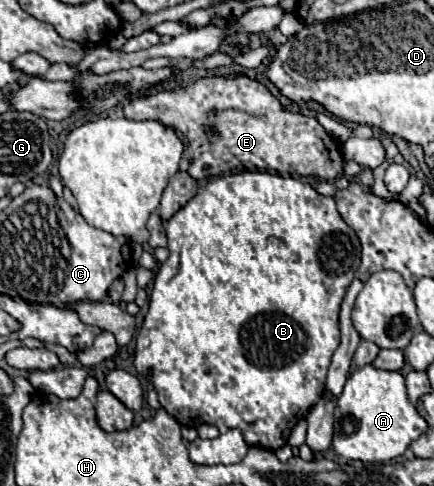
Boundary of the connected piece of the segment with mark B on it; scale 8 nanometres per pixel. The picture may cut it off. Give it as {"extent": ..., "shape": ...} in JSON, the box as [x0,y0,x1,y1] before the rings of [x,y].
{"extent":[134,171,360,451],"shape":[[[242,171],[210,179],[186,207],[182,207],[170,221],[166,221],[166,235],[168,235],[168,247],[172,245],[172,259],[168,257],[160,265],[160,271],[156,275],[156,289],[152,289],[150,295],[148,315],[144,317],[140,337],[136,337],[136,353],[134,353],[136,371],[154,385],[160,405],[172,417],[176,417],[180,425],[198,427],[202,423],[210,423],[216,425],[220,433],[226,433],[228,429],[240,429],[244,441],[252,447],[268,451],[284,447],[298,419],[306,417],[306,413],[322,397],[326,371],[330,367],[334,351],[340,345],[340,329],[338,329],[340,303],[360,267],[360,241],[354,229],[342,219],[332,197],[316,193],[308,183],[302,183],[300,179],[294,177]]]}

